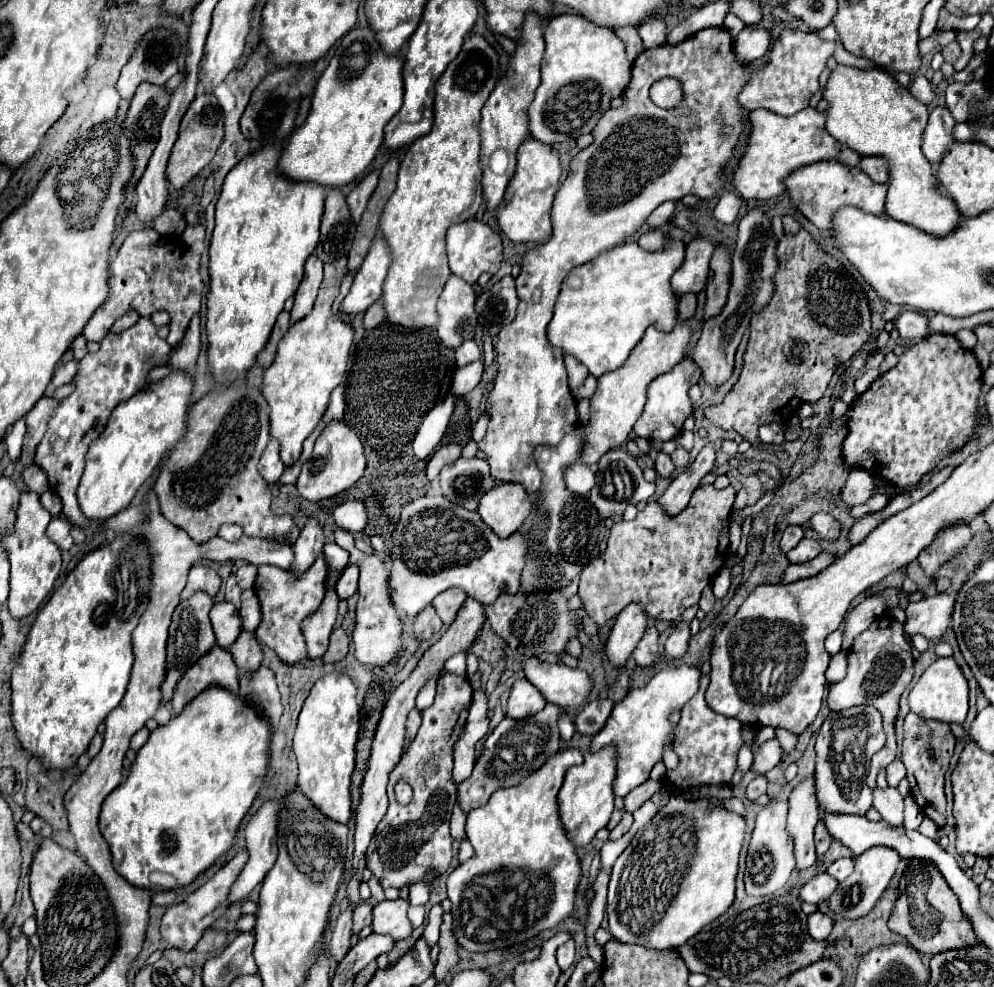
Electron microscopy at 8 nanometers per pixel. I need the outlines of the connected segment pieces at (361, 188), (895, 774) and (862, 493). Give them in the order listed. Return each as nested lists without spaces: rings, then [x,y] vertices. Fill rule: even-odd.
[[[372,171],[372,173],[368,173],[368,175],[356,185],[356,187],[350,191],[350,195],[346,197],[354,223],[360,223],[360,217],[362,217],[362,213],[364,213],[364,209],[366,209],[366,203],[368,203],[368,199],[370,199],[370,195],[374,193],[376,185],[378,185],[378,171]]]
[[[900,757],[896,761],[892,761],[892,765],[888,765],[886,771],[888,771],[888,785],[892,785],[892,787],[898,787],[898,783],[906,777],[906,769],[904,769],[904,763]]]
[[[852,469],[850,473],[850,479],[842,491],[842,497],[848,505],[860,505],[864,503],[870,495],[876,493],[876,485],[874,485],[874,479],[868,471],[864,469]]]

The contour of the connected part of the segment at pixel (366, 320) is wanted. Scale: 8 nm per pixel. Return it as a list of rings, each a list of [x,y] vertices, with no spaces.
[[[376,301],[362,317],[362,325],[364,329],[376,329],[380,323],[384,321],[384,307],[382,307],[382,301]]]

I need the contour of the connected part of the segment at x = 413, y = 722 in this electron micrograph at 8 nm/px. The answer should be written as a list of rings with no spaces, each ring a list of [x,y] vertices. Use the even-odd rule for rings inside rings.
[[[412,709],[412,711],[408,713],[408,719],[406,719],[406,741],[404,741],[404,751],[408,749],[408,745],[410,745],[412,739],[416,737],[416,731],[418,731],[418,727],[420,727],[420,721],[422,721],[420,711],[418,711],[418,709]]]

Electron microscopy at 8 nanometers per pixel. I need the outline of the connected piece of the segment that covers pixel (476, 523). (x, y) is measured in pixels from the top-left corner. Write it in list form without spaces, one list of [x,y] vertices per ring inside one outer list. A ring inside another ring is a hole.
[[[442,495],[418,497],[402,507],[390,539],[390,601],[410,623],[434,601],[436,595],[450,587],[464,589],[484,605],[494,603],[502,593],[518,593],[524,555],[526,535],[514,533],[500,539],[488,529],[476,511],[452,505]]]

